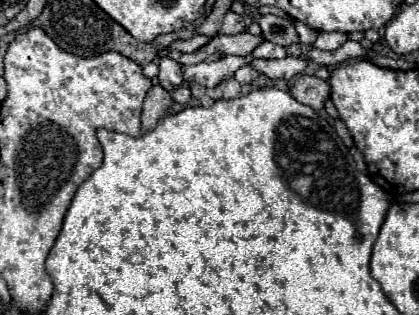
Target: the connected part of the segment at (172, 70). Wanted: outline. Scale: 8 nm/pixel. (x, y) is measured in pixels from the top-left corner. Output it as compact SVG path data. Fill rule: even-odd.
M160 59L160 73L158 73L158 79L160 79L160 85L166 89L166 91L174 91L176 87L182 85L182 69L180 65L174 61L174 59Z

